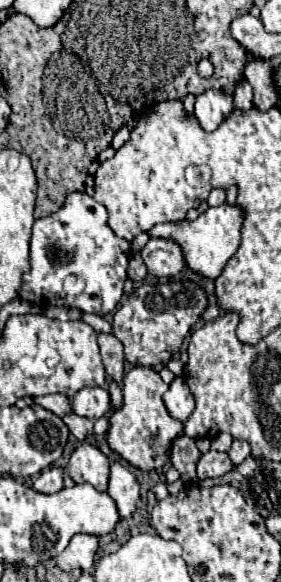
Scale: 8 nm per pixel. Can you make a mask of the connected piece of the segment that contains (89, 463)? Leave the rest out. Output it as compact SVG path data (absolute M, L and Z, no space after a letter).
M79 445L67 463L67 473L75 483L91 483L97 491L107 491L109 459L93 445Z

